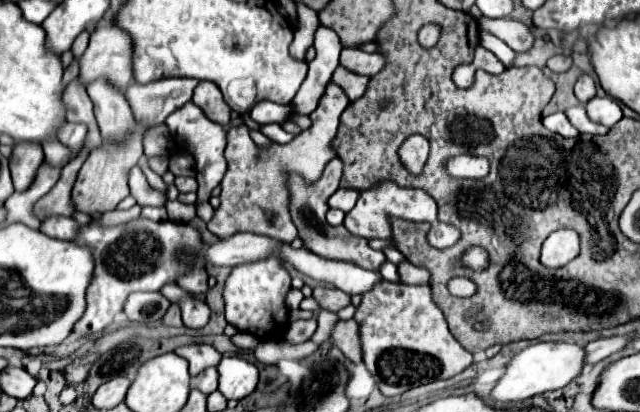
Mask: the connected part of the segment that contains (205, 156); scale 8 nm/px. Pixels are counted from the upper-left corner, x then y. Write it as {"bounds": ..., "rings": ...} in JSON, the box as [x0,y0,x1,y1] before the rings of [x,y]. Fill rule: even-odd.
{"bounds":[167,103,227,203],"rings":[[[187,103],[181,109],[177,109],[175,113],[171,113],[171,117],[167,117],[167,127],[171,131],[171,135],[175,137],[175,141],[187,149],[195,163],[197,163],[197,203],[205,203],[211,197],[211,191],[221,183],[223,173],[227,169],[227,161],[223,157],[223,149],[225,149],[225,129],[221,125],[215,125],[213,121],[209,121],[203,111],[195,105],[195,103]]]}

